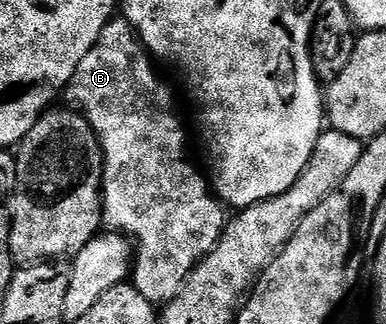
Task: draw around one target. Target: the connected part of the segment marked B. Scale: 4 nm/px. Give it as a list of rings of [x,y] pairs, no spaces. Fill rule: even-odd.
[[[113,19],[109,21],[106,28],[102,31],[102,35],[98,35],[98,43],[94,43],[94,47],[90,47],[90,55],[86,55],[86,59],[82,59],[82,63],[78,63],[78,71],[72,76],[66,90],[67,104],[71,108],[81,112],[88,118],[88,122],[92,124],[92,129],[96,136],[100,139],[100,145],[104,149],[104,219],[103,224],[107,226],[111,232],[124,234],[131,239],[135,245],[134,260],[134,284],[136,290],[142,295],[146,295],[146,299],[154,307],[163,307],[169,301],[178,296],[184,290],[184,284],[188,282],[188,276],[196,269],[196,265],[203,260],[204,256],[211,251],[212,248],[220,241],[226,228],[226,206],[219,196],[214,192],[209,178],[204,177],[196,170],[194,162],[188,158],[188,133],[184,130],[184,121],[180,118],[180,113],[176,110],[176,97],[172,94],[172,89],[156,74],[157,66],[154,64],[153,58],[147,49],[140,42],[140,34],[130,22],[123,19]]]

